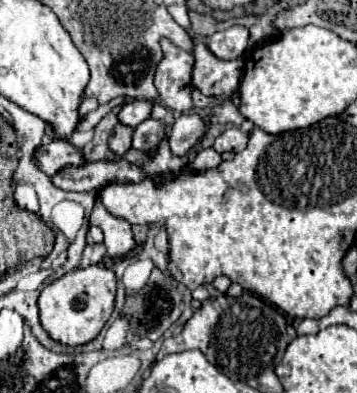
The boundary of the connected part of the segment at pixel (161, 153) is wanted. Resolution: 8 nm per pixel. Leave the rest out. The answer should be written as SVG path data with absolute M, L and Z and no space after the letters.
M165 139L165 141L161 141L159 151L143 165L143 169L145 169L147 177L151 177L151 175L157 175L157 173L163 173L163 171L179 171L185 163L187 163L187 159L175 157L175 155L169 151L167 139Z

